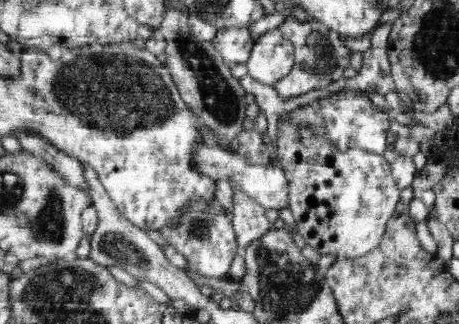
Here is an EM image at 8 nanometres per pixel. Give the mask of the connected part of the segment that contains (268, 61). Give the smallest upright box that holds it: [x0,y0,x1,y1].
[245,28,294,86]

